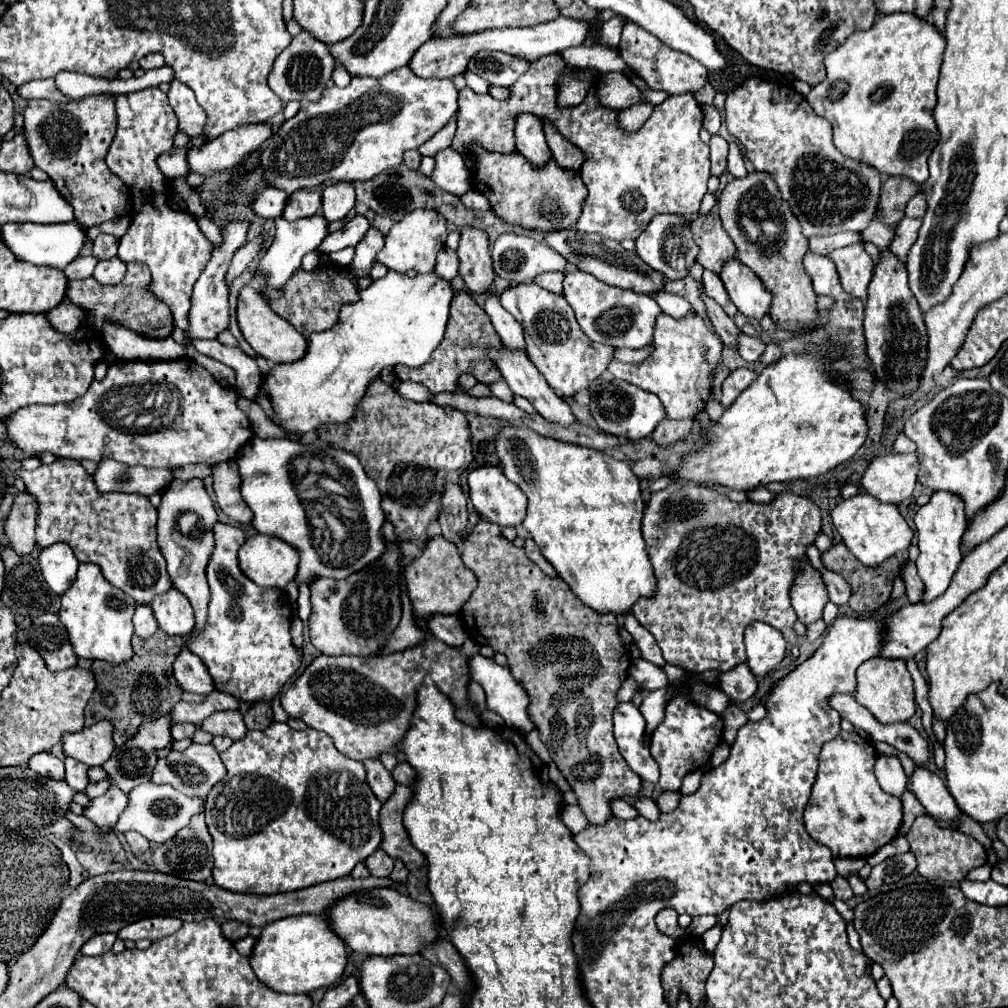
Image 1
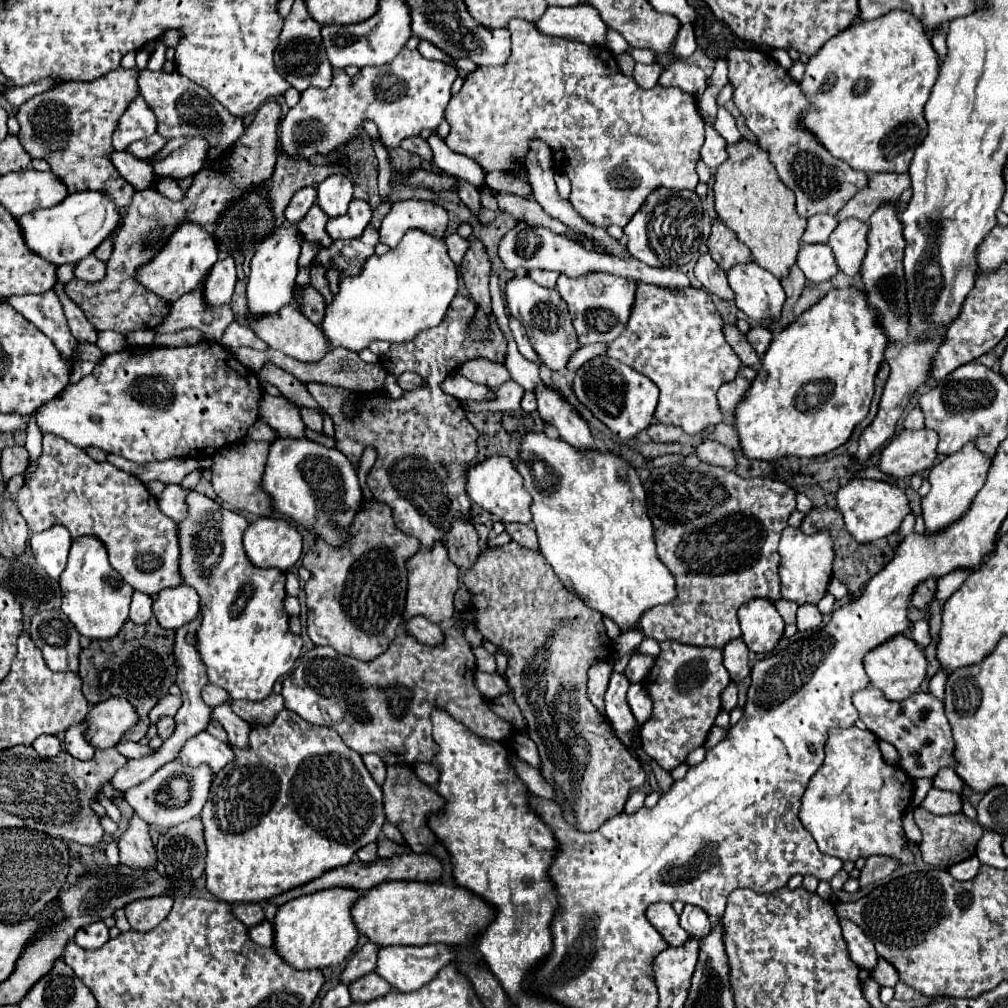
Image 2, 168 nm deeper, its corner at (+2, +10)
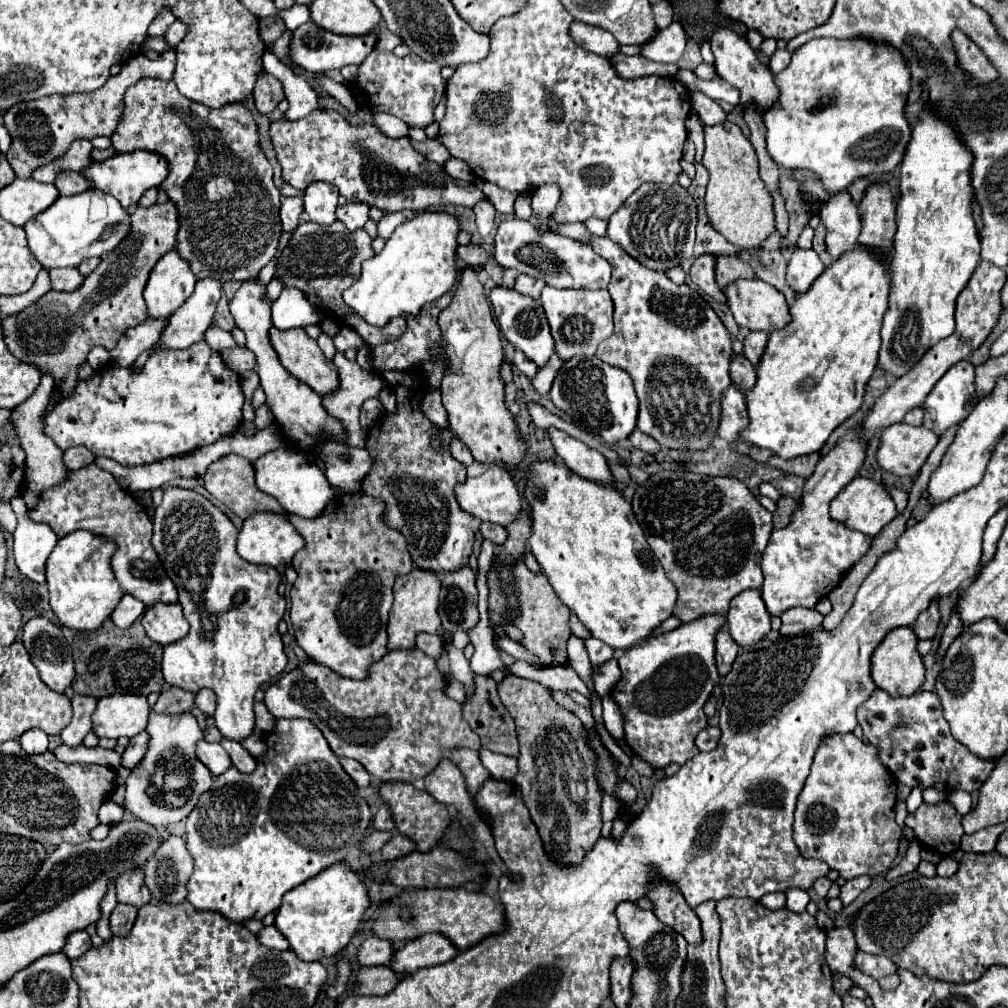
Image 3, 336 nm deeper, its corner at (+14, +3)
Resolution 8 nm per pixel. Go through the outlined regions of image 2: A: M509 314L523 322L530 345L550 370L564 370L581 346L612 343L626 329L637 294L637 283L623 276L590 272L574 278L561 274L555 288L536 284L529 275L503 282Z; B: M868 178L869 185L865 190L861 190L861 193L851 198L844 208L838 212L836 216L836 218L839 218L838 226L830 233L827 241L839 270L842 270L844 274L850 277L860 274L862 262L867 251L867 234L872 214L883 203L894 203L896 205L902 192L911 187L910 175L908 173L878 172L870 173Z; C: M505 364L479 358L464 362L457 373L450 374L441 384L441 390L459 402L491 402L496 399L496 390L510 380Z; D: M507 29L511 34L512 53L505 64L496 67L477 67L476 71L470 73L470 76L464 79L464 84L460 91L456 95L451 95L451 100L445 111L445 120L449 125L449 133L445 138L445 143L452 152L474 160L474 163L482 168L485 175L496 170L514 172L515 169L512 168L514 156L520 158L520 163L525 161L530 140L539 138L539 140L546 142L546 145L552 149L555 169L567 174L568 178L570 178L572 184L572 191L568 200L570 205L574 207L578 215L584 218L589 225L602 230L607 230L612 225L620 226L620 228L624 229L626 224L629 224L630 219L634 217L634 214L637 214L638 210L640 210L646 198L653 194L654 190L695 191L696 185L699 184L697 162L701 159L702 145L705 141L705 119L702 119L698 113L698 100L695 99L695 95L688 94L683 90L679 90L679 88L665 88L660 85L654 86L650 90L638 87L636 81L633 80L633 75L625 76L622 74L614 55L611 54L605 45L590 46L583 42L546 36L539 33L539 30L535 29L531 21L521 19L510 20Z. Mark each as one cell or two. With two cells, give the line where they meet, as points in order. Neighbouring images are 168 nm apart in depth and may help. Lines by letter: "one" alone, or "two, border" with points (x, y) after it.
A: two, border (555, 288), (567, 306), (577, 339), (582, 345)
B: two, border (839, 221), (853, 217), (868, 223)
C: two, border (457, 373), (461, 373), (474, 382), (489, 385), (495, 390)
D: one

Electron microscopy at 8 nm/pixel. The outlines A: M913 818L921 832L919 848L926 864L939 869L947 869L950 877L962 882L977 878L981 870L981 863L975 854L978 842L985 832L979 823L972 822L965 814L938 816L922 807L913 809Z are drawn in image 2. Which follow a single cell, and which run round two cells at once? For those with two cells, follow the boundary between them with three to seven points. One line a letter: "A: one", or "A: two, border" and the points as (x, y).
A: two, border (974, 857), (967, 857), (947, 869)

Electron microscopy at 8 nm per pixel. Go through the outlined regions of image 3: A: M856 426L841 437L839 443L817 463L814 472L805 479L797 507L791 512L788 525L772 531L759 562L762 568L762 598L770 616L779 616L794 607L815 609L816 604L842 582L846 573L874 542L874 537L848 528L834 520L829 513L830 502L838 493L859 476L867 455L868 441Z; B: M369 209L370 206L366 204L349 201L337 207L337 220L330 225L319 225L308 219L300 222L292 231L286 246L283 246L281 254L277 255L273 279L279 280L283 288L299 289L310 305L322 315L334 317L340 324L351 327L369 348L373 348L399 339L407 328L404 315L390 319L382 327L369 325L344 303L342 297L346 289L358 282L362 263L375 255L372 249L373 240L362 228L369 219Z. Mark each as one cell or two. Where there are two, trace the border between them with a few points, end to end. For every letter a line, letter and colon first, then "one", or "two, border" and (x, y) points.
A: one
B: two, border (337, 220), (350, 230), (361, 228)

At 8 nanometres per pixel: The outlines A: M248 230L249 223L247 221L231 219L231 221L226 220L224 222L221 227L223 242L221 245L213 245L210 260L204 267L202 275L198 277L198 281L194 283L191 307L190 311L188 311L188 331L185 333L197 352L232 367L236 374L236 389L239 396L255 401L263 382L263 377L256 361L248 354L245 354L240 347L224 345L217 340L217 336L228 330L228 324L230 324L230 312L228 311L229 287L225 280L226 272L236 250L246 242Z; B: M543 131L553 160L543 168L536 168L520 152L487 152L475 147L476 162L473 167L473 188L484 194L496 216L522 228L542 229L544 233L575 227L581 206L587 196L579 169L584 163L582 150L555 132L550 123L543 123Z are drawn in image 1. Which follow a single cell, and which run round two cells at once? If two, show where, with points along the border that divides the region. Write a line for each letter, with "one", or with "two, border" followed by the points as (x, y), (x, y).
A: two, border (189, 339), (203, 338), (216, 339)
B: two, border (553, 158), (563, 169), (578, 171)

